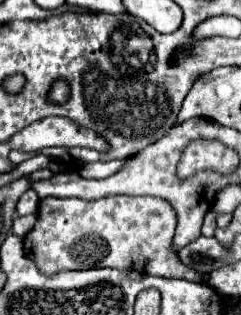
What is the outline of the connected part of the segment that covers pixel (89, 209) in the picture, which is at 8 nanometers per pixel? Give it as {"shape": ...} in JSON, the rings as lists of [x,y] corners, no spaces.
{"shape":[[[119,195],[119,197],[97,199],[97,201],[83,201],[83,199],[45,197],[39,203],[37,223],[25,237],[25,255],[31,257],[37,269],[47,277],[61,271],[115,267],[115,269],[135,269],[157,277],[179,277],[179,279],[207,283],[209,274],[197,273],[195,269],[183,265],[179,255],[175,253],[173,249],[175,225],[177,225],[175,211],[171,211],[171,205],[165,199]]]}

